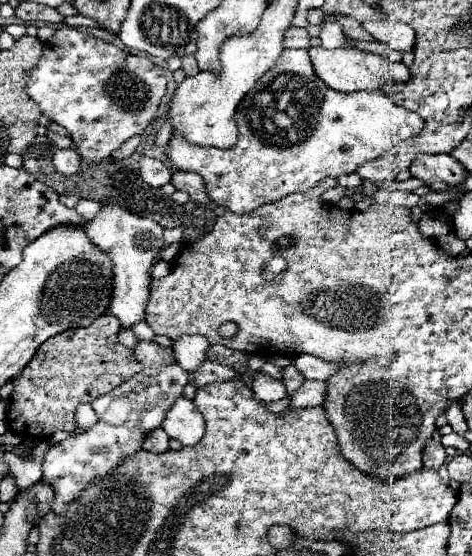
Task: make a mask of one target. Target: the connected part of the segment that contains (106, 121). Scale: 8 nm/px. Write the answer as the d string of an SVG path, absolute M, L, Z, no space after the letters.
M73 27L57 29L55 35L45 43L43 55L31 69L27 81L27 95L37 101L41 113L51 121L65 127L79 149L81 159L101 161L123 145L133 135L141 135L143 129L155 119L157 109L165 95L165 69L155 65L147 55L131 55L113 43L97 39L89 33L81 33Z

